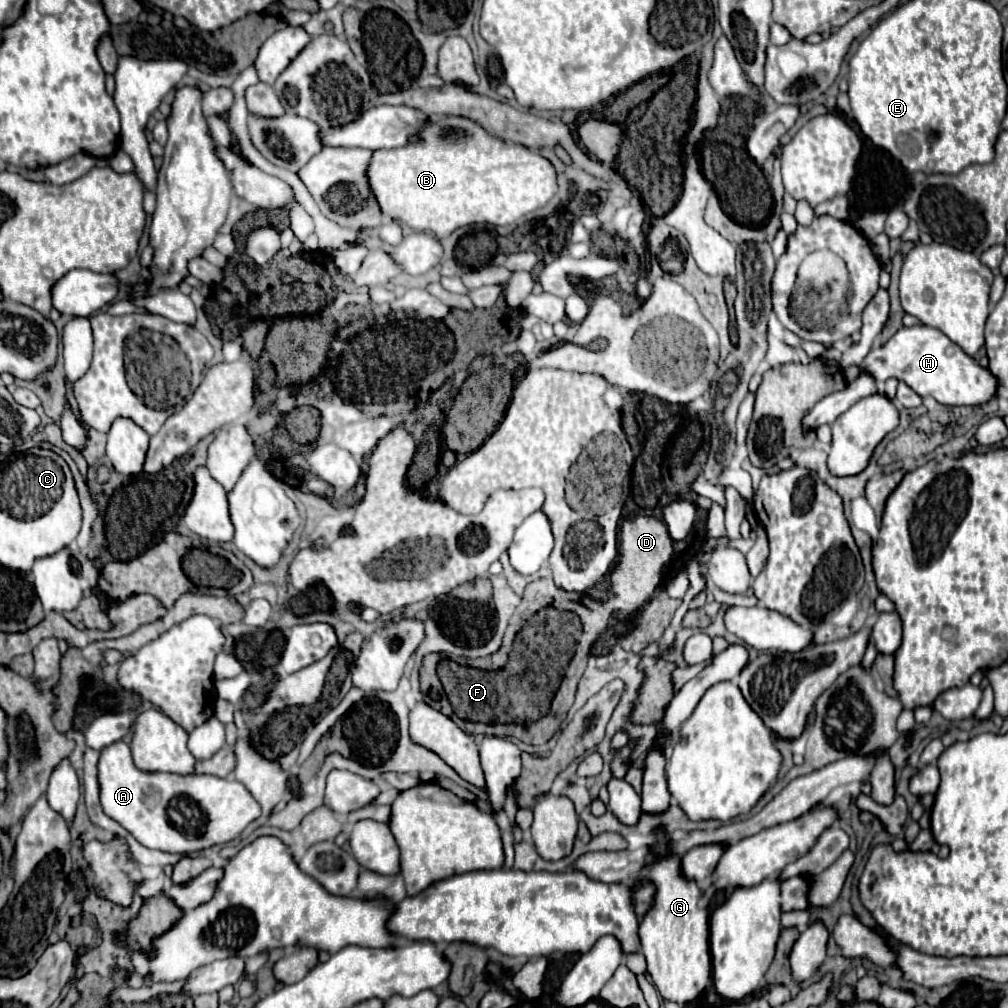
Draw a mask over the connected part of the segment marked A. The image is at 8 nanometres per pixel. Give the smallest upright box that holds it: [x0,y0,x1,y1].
[98,741,260,855]

